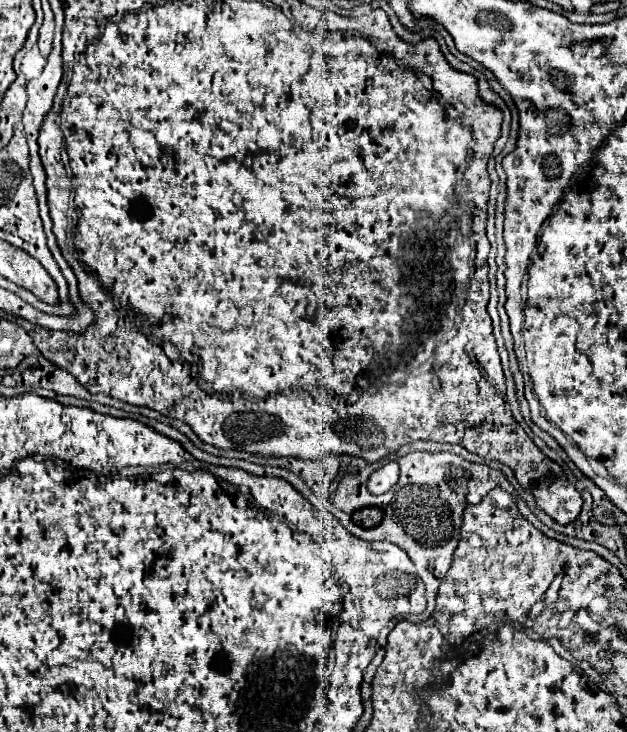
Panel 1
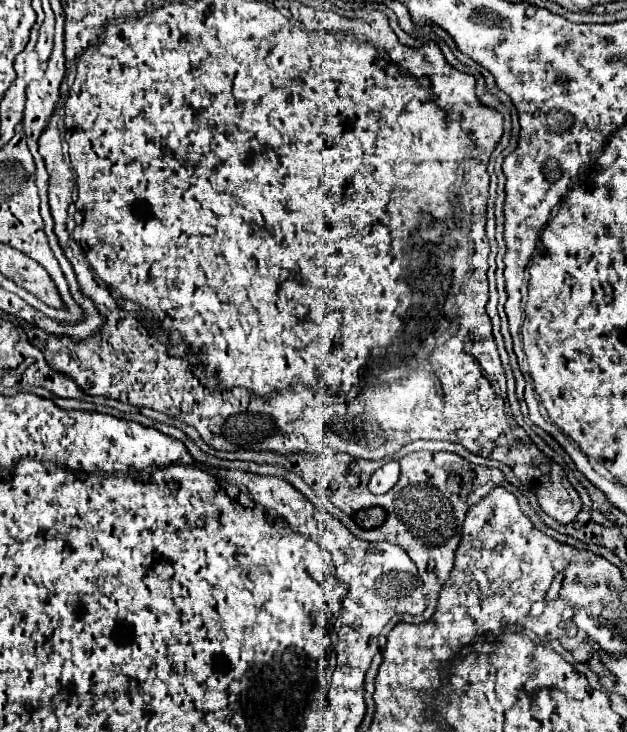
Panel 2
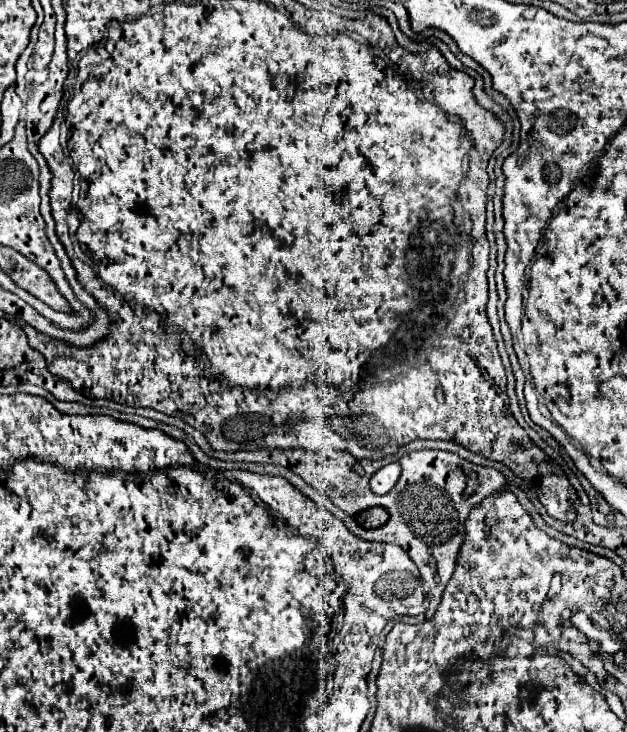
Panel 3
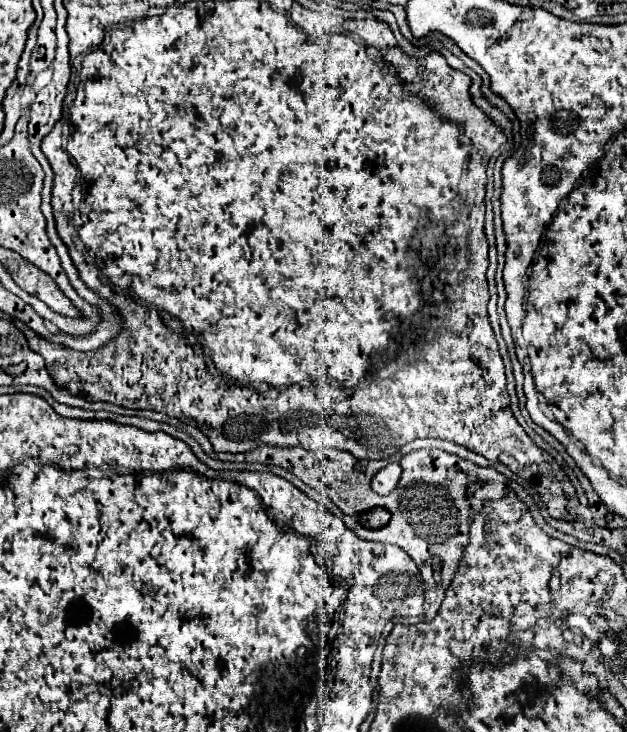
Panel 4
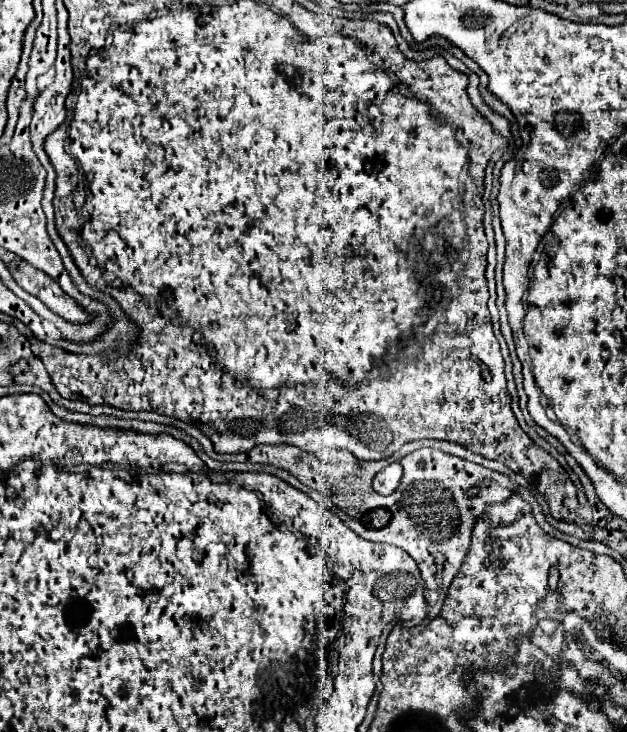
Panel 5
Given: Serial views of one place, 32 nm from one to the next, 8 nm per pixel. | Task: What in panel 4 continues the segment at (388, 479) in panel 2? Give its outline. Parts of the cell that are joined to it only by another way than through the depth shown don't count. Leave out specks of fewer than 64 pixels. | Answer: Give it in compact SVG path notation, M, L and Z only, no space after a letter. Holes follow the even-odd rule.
M390 462L386 468L382 468L374 478L372 478L372 490L378 492L378 494L390 494L398 480L400 480L400 474L402 474L402 468L398 462Z

